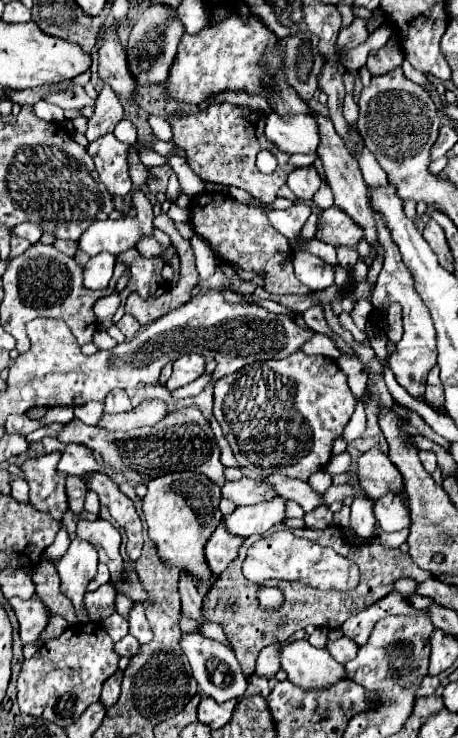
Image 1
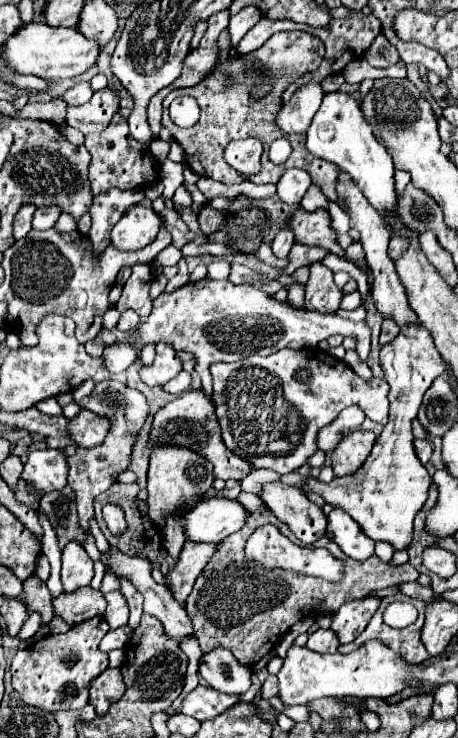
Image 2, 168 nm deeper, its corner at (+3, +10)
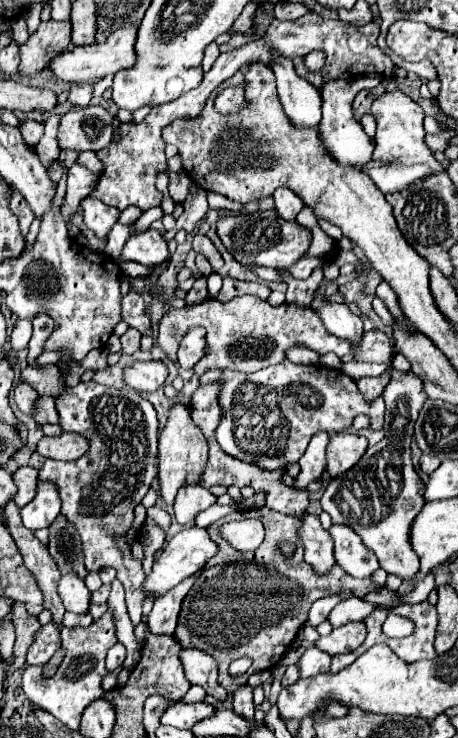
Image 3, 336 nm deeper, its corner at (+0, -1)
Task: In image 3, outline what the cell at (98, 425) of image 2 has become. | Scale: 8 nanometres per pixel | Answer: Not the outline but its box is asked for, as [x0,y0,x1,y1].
[36,432,88,460]

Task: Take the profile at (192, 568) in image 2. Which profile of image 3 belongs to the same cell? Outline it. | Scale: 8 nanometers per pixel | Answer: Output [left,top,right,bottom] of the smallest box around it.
[148,570,200,634]

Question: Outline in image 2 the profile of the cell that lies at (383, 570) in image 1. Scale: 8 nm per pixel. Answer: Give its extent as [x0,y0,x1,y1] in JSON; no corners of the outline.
[185,511,419,665]

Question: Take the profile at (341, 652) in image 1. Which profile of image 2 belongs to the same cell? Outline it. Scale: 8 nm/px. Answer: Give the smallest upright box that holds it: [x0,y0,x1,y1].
[305,629,339,653]

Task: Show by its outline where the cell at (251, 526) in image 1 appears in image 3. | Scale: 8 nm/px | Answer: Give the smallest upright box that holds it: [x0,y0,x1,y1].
[144,524,218,596]

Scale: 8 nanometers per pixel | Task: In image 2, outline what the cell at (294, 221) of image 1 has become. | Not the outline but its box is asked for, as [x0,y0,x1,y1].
[271,227,293,259]

